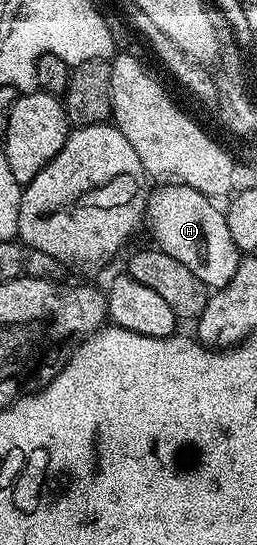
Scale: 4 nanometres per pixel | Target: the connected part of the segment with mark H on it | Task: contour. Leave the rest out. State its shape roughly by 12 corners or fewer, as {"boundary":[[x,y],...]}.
{"boundary":[[192,186],[146,196],[144,228],[207,289],[240,253],[225,211]]}

